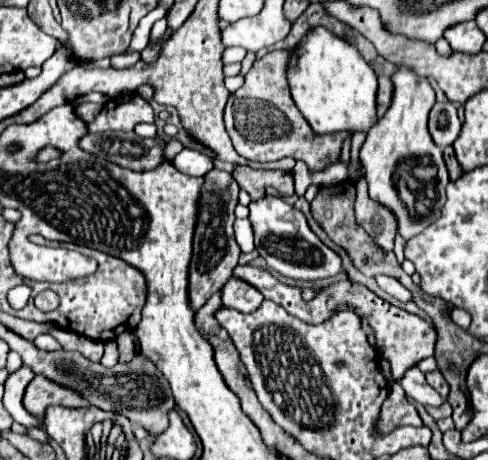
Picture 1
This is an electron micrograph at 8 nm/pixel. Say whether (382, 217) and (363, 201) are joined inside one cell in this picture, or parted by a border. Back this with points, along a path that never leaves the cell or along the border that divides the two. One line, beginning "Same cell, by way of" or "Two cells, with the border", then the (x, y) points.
Same cell, by way of (372, 211)

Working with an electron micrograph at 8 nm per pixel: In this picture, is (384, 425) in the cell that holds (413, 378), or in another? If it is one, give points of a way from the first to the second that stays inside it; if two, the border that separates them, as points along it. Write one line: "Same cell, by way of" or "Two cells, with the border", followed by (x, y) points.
Two cells, with the border (398, 381), (407, 397), (414, 402)

